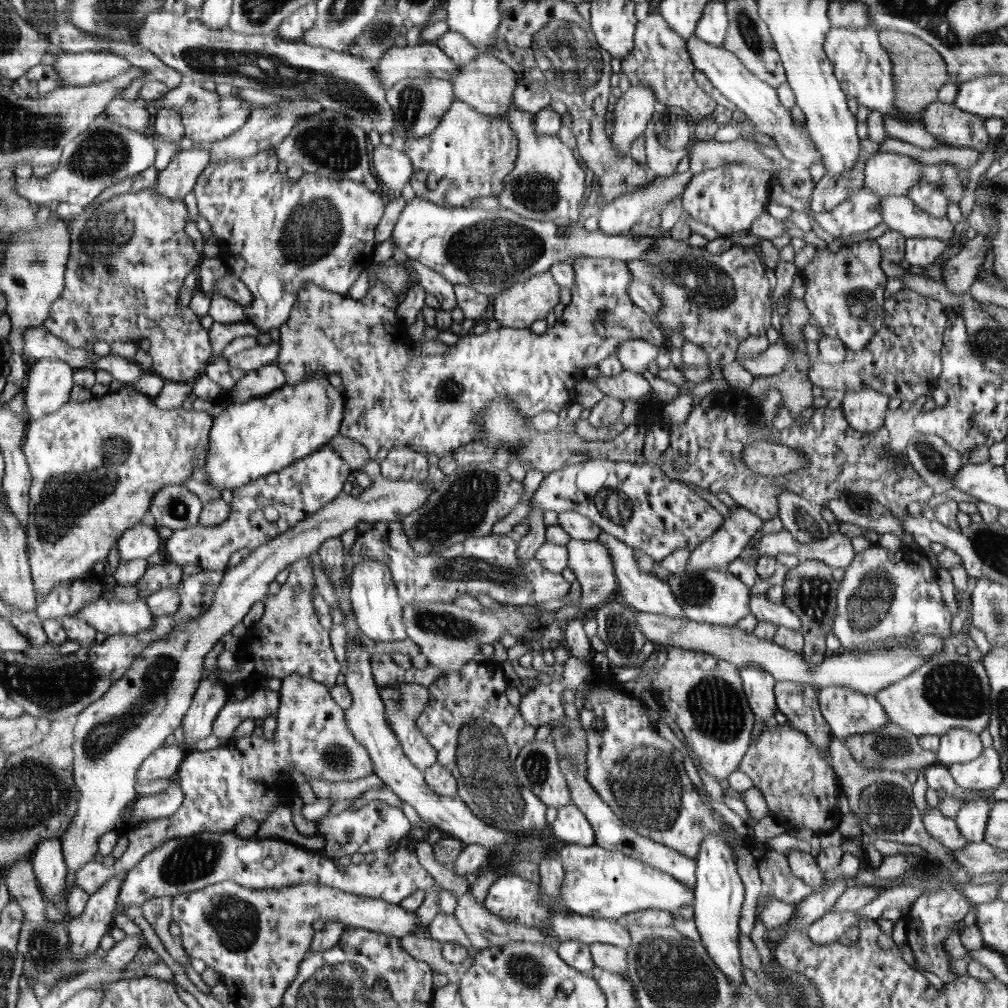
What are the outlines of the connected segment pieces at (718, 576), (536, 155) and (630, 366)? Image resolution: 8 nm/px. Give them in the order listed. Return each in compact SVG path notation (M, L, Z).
M719 569L684 570L674 573L667 582L676 600L683 608L684 614L700 624L726 625L733 627L751 613L748 608L748 584L740 580L735 573Z
M511 100L506 120L517 134L519 155L514 169L504 179L504 189L498 195L498 204L520 217L529 220L552 221L558 223L580 223L582 200L586 190L586 172L574 158L574 152L562 144L557 134L542 134L535 128L535 113L524 112Z
M642 339L627 340L620 344L616 356L620 359L624 370L643 373L662 350L658 347Z

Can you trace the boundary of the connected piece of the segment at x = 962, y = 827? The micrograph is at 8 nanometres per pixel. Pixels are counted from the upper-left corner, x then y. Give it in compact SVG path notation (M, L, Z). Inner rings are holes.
M983 798L970 801L963 808L960 807L955 820L958 830L966 840L972 842L984 840L989 812L990 804Z

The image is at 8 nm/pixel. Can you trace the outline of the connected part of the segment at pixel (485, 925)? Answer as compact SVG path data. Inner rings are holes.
M469 887L465 894L458 896L456 901L456 912L454 912L454 916L459 922L459 925L462 927L462 930L467 934L468 938L473 944L473 949L471 949L469 957L466 958L464 962L458 964L458 968L461 974L472 966L471 960L473 958L473 953L482 949L506 946L507 944L512 944L513 942L524 941L533 942L534 944L545 944L546 946L556 950L560 946L561 942L558 939L553 939L552 937L545 935L537 927L529 927L522 923L516 922L510 923L503 921L499 917L496 917L485 907L480 906L480 904L476 902L477 900L475 899L473 893L473 889Z

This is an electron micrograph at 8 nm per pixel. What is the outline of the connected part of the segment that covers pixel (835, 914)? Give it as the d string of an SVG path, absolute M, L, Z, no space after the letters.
M834 911L826 912L825 916L815 920L806 927L808 936L814 944L823 945L838 941L852 925L858 925L861 919L856 918L854 911Z

